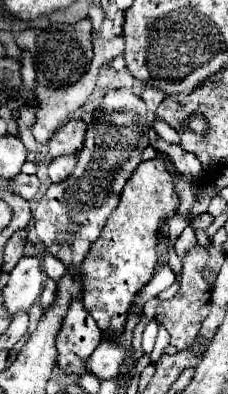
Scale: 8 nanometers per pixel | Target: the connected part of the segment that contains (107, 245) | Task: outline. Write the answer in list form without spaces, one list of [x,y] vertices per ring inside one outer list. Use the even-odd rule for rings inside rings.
[[[163,158],[141,162],[137,172],[121,190],[119,206],[109,216],[101,236],[91,244],[83,264],[83,306],[93,316],[103,332],[103,338],[113,342],[125,332],[129,306],[135,294],[153,278],[157,266],[157,226],[161,220],[177,214],[179,198],[173,192],[173,178],[165,170]]]

